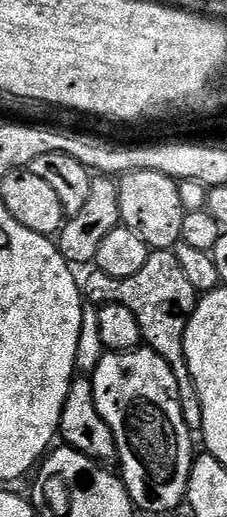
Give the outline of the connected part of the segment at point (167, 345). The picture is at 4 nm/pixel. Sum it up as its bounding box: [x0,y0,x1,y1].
[82,250,202,432]

